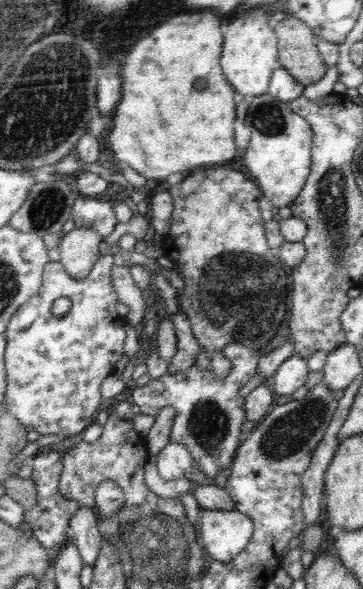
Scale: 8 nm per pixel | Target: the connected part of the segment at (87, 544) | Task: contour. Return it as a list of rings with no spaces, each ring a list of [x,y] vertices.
[[[91,506],[79,509],[71,520],[72,538],[85,560],[87,566],[95,567],[101,548],[106,544],[106,539],[100,532],[97,512]]]

